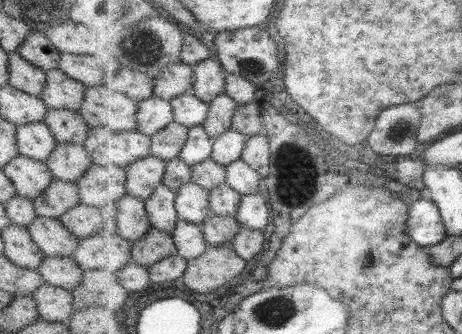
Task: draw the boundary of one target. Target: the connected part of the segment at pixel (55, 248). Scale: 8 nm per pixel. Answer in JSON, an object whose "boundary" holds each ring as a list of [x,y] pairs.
{"boundary":[[[36,216],[26,229],[45,257],[69,257],[79,244],[58,219]]]}

